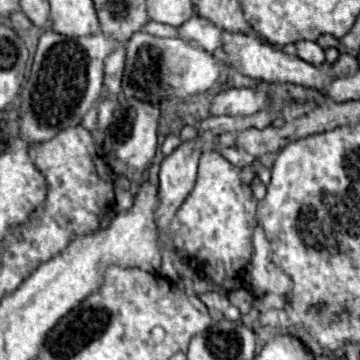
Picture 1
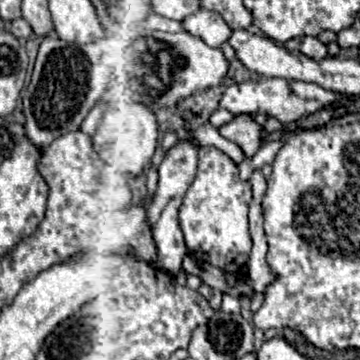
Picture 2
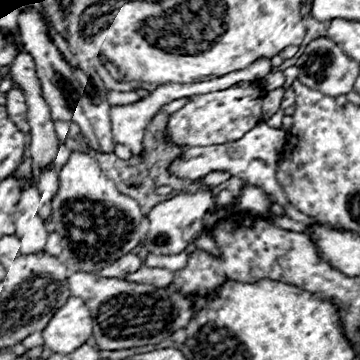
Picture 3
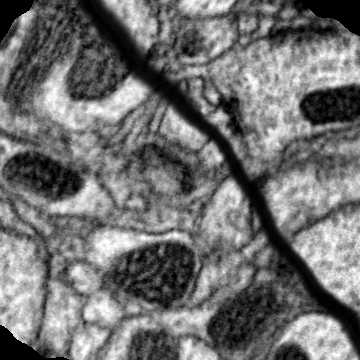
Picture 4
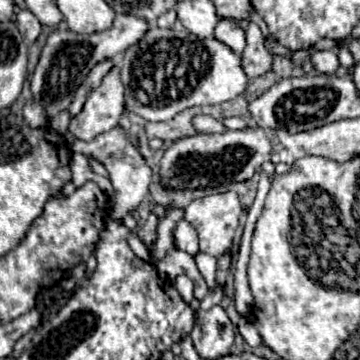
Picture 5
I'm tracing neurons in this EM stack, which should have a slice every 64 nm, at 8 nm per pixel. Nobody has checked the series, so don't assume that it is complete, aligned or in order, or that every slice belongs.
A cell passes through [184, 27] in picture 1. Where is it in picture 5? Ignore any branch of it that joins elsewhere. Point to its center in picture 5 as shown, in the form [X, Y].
[229, 32]

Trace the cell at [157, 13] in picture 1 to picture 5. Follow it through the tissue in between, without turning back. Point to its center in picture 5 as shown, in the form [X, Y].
[199, 17]

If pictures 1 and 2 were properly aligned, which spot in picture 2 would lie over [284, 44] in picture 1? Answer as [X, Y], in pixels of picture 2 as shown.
[284, 38]

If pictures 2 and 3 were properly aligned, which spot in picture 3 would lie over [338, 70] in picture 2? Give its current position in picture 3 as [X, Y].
[23, 77]

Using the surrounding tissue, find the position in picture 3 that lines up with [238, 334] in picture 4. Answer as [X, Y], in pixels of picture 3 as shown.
[118, 323]

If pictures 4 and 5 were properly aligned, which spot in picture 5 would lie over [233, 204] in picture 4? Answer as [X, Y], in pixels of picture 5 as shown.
[125, 168]

